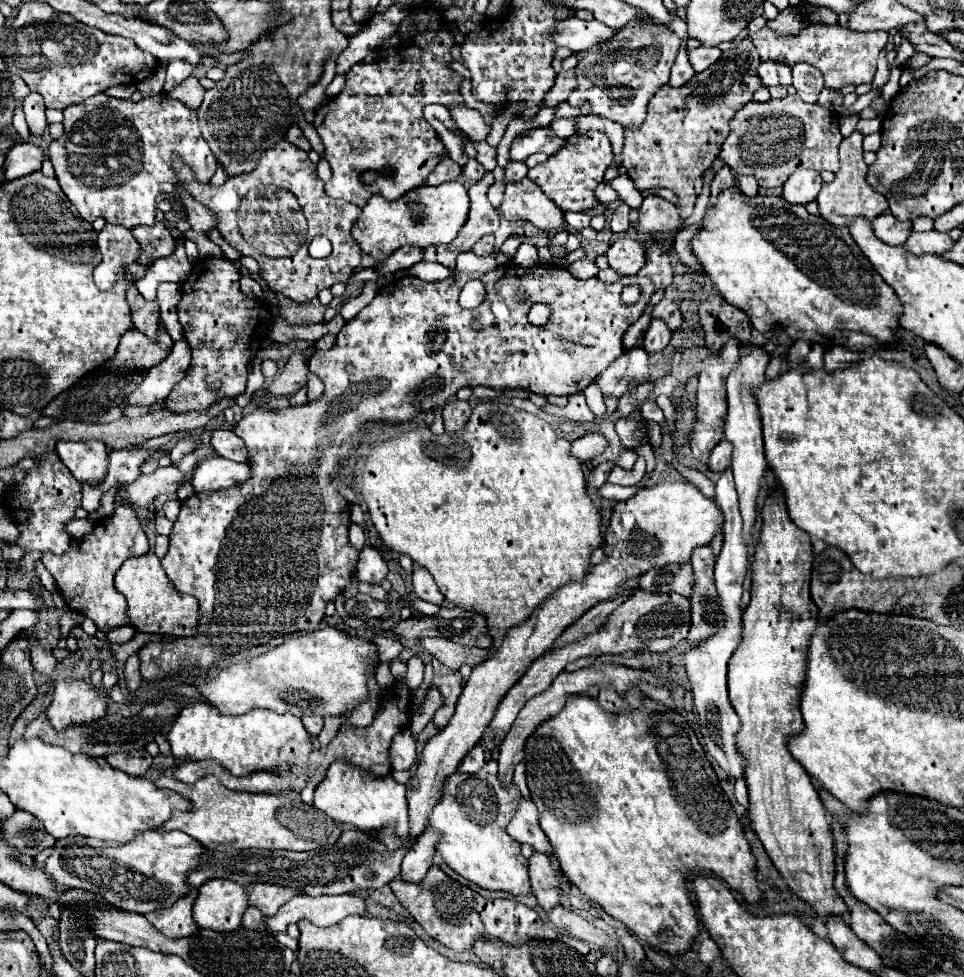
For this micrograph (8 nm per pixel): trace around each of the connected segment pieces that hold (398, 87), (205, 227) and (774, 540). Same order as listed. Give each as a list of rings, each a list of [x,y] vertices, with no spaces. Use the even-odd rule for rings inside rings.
[[[426,7],[418,15],[412,13],[408,19],[404,19],[398,33],[382,43],[374,65],[354,65],[346,73],[346,85],[342,93],[316,111],[314,127],[324,143],[324,159],[332,167],[332,179],[324,183],[324,191],[328,193],[328,197],[344,199],[358,207],[364,207],[370,195],[376,193],[388,201],[394,201],[412,187],[426,183],[428,173],[446,155],[438,133],[424,119],[422,109],[428,103],[440,103],[446,107],[452,103],[460,103],[462,97],[458,89],[462,77],[448,67],[448,63],[452,61],[450,45],[454,43],[454,37],[444,31],[446,21],[442,19],[442,15],[436,15],[436,11],[432,11],[432,7]],[[418,81],[424,83],[422,91],[414,89]]]
[[[176,185],[176,193],[180,195],[182,203],[184,203],[184,211],[186,211],[186,217],[188,217],[188,223],[194,231],[210,231],[212,227],[216,227],[216,219],[212,215],[210,209],[206,209],[204,205],[200,205],[188,191],[184,191],[180,185]]]
[[[780,493],[766,499],[762,507],[762,521],[762,535],[754,549],[752,561],[752,599],[742,615],[742,641],[728,665],[728,695],[736,715],[740,717],[736,747],[738,753],[746,759],[744,779],[750,797],[748,819],[774,867],[780,871],[784,883],[816,911],[818,919],[826,921],[828,917],[840,917],[848,921],[850,911],[842,897],[834,891],[836,856],[830,826],[826,823],[826,809],[808,773],[798,761],[794,761],[794,757],[786,749],[788,733],[796,735],[802,731],[802,717],[798,707],[800,691],[806,673],[806,649],[818,619],[818,609],[810,597],[810,567],[814,559],[812,543],[808,533],[796,527],[788,517]]]

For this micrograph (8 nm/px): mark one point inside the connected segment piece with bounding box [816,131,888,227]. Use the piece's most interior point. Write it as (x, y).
(849, 195)

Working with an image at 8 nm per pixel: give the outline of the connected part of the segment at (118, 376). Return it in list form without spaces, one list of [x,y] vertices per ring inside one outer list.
[[[160,325],[160,337],[156,337],[156,341],[148,341],[148,337],[144,337],[144,333],[140,333],[136,327],[128,329],[118,345],[118,351],[112,359],[108,359],[106,363],[102,363],[98,369],[90,371],[82,381],[78,381],[74,387],[70,387],[68,391],[60,393],[44,411],[42,415],[50,415],[50,417],[58,417],[62,419],[74,419],[74,421],[98,421],[100,415],[104,415],[106,411],[114,409],[116,405],[120,405],[142,381],[142,377],[146,375],[146,371],[150,367],[154,367],[160,359],[166,357],[168,349],[172,347],[172,339],[166,333],[166,329]]]

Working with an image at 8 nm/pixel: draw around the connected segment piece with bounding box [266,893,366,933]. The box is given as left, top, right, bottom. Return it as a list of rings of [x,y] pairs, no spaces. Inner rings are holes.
[[[302,893],[292,897],[274,917],[268,917],[266,925],[270,933],[286,931],[288,923],[296,923],[300,919],[310,919],[316,925],[330,927],[348,915],[360,913],[366,913],[366,907],[362,897],[354,893],[320,895],[320,897],[308,897]]]

